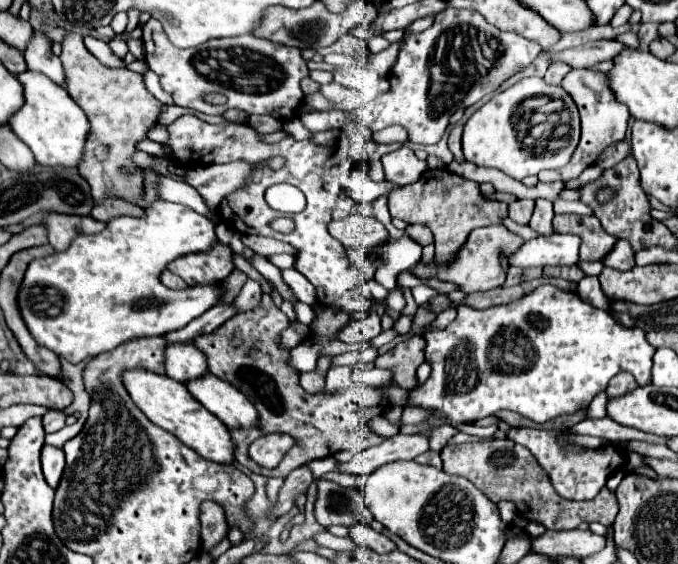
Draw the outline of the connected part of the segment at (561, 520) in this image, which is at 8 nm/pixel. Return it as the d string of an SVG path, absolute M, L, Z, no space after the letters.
M495 439L449 445L441 449L443 469L451 475L467 477L477 489L481 489L493 503L513 501L517 505L519 515L529 521L537 521L547 529L577 529L579 523L599 521L603 525L611 525L619 511L619 503L615 501L615 493L607 487L591 501L567 501L555 493L549 477L543 473L541 465L535 461L529 449L515 443L495 443Z

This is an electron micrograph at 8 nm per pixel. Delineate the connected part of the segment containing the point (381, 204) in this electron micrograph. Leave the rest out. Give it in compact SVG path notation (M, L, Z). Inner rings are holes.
M385 197L377 199L377 201L375 201L375 203L371 203L371 205L357 205L357 211L359 211L361 215L375 217L377 221L381 221L393 239L403 235L403 231L401 231L401 229L397 229L397 227L393 227L393 223L391 223L391 215L389 215L389 209L387 209L387 199L385 199Z

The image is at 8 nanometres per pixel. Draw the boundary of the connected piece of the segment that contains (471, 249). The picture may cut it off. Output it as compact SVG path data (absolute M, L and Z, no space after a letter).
M503 225L479 227L479 229L471 231L469 239L463 243L463 249L459 249L459 255L455 255L449 261L449 265L437 265L435 259L431 263L421 261L419 265L413 267L411 273L419 279L439 279L443 283L453 283L463 293L491 291L495 287L501 287L505 283L505 277L507 277L507 271L501 265L501 255L505 255L509 259L511 253L515 253L515 249L519 249L519 245L523 245L523 239L515 233L511 233Z

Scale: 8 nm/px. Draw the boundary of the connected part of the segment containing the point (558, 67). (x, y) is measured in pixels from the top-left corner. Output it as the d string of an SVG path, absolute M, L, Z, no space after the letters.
M555 61L555 63L551 63L551 67L547 69L547 73L545 73L543 79L545 79L549 85L559 85L561 79L563 79L569 71L571 71L571 65L561 63L561 61Z

